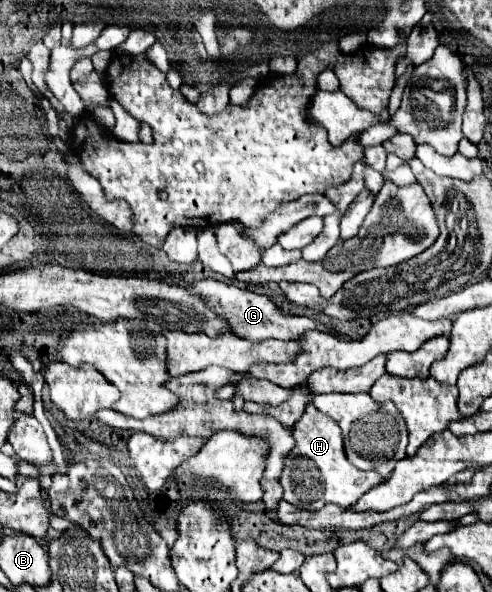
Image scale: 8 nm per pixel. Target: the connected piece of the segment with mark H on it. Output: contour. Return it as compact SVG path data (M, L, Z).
M310 402L302 418L294 424L292 436L296 446L284 458L284 470L278 480L284 488L283 499L292 505L298 502L298 498L302 498L302 508L308 510L318 510L330 502L340 504L342 508L350 508L366 490L384 482L384 478L380 478L376 472L362 472L346 460L338 424L318 412Z

